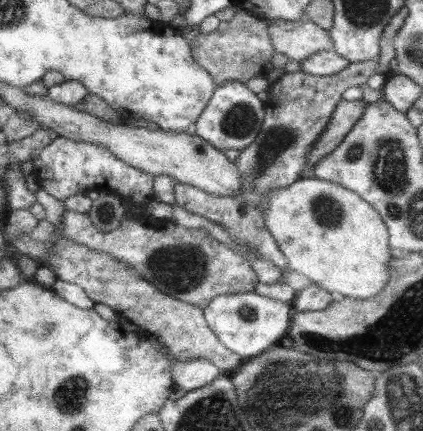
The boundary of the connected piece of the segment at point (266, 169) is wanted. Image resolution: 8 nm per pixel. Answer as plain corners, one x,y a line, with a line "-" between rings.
373,58
365,63
354,62
341,72
332,74
331,76
317,76
307,74
303,71
283,74
270,85
267,90
267,99
264,101
264,123
259,131
257,138
246,146
238,154
235,160
239,169
242,182
242,193
233,197
225,195
214,195
203,192
194,186
178,182
174,186
175,203
182,206
185,210
195,215
203,216
205,220
223,226
223,230
229,234
231,242
235,242
237,246
245,246
249,254
253,254
255,258
265,258
271,264
279,267
282,274
286,274
289,269
285,256
280,252
271,232
265,230
265,222
263,222
262,210
258,207
264,194
272,188
285,188
293,184
297,179
309,176
308,156
312,151
316,140
322,135
323,129
331,118
332,112
335,110
337,103
342,99
342,94
348,88
358,87
366,83
369,76
377,73
378,62

